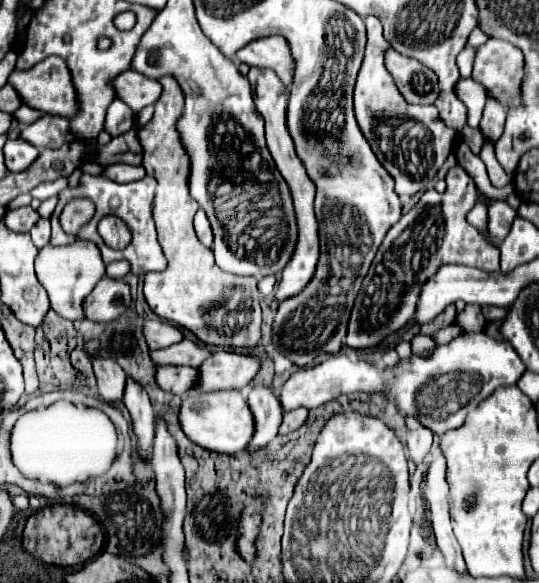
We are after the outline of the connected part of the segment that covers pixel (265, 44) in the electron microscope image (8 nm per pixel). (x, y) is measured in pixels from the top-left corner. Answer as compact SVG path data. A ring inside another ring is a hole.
M272 35L264 39L256 39L248 43L244 49L236 53L238 61L250 67L268 67L278 73L278 77L292 85L294 77L294 57L290 53L290 45L282 35Z

